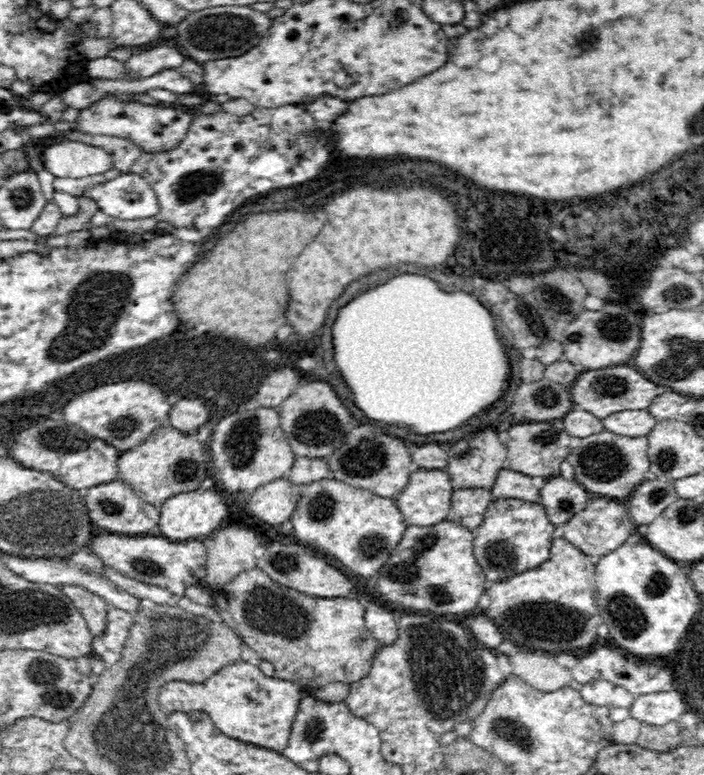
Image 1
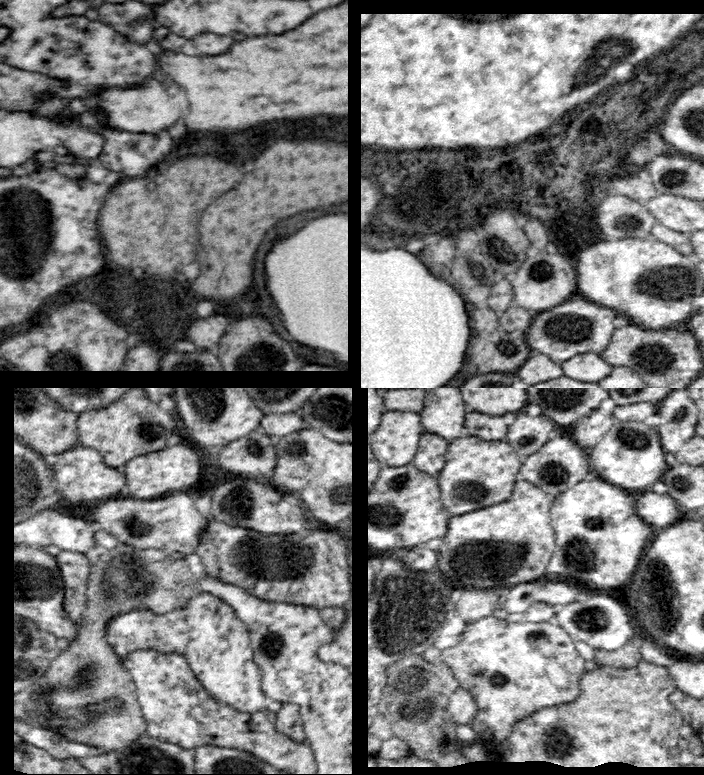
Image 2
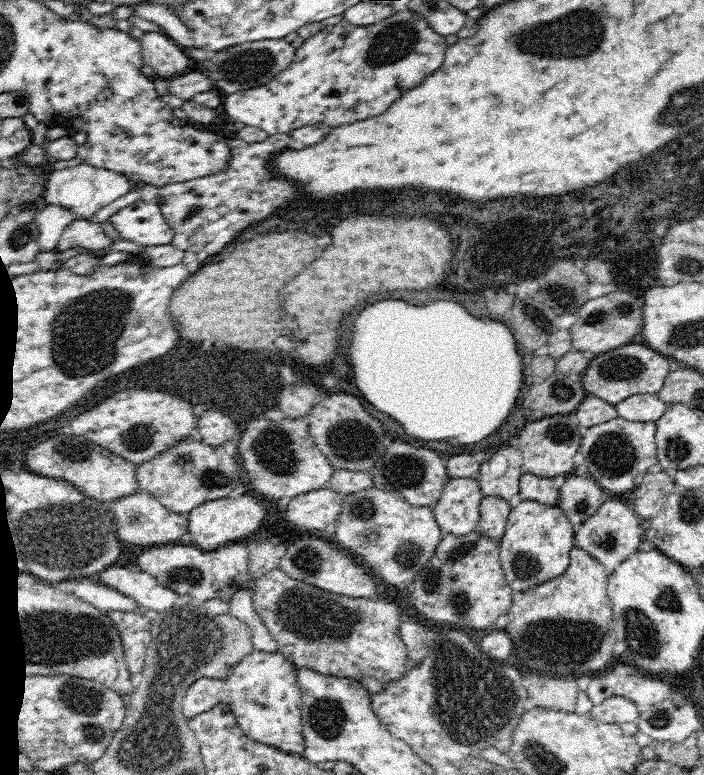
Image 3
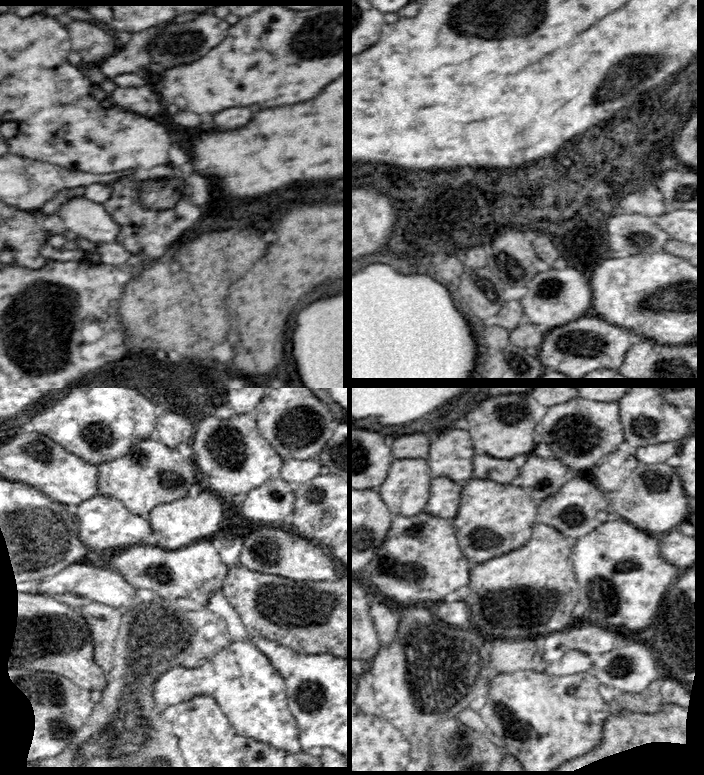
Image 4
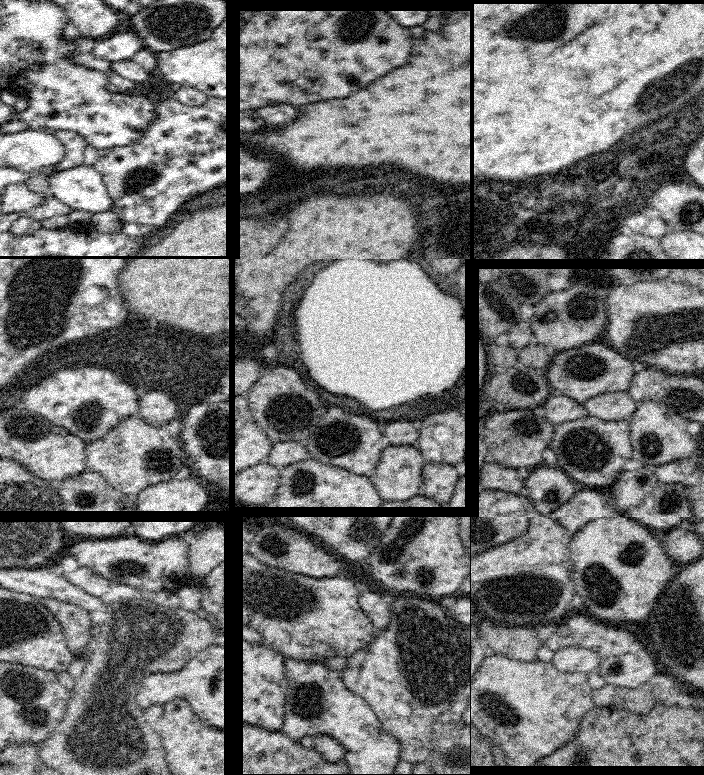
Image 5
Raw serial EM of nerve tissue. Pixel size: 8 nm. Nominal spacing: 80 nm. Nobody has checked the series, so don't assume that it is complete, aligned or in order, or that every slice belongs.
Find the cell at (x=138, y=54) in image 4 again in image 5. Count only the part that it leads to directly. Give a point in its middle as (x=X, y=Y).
(x=120, y=47)

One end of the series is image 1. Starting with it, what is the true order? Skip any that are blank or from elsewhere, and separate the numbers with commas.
1, 5, 3, 4, 2

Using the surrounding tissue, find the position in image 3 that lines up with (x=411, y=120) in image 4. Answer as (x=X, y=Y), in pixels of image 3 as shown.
(x=467, y=147)

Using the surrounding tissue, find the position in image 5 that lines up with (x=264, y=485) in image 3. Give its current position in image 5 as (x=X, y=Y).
(x=207, y=469)

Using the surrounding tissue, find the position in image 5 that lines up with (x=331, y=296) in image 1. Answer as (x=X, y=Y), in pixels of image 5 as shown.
(x=281, y=282)

